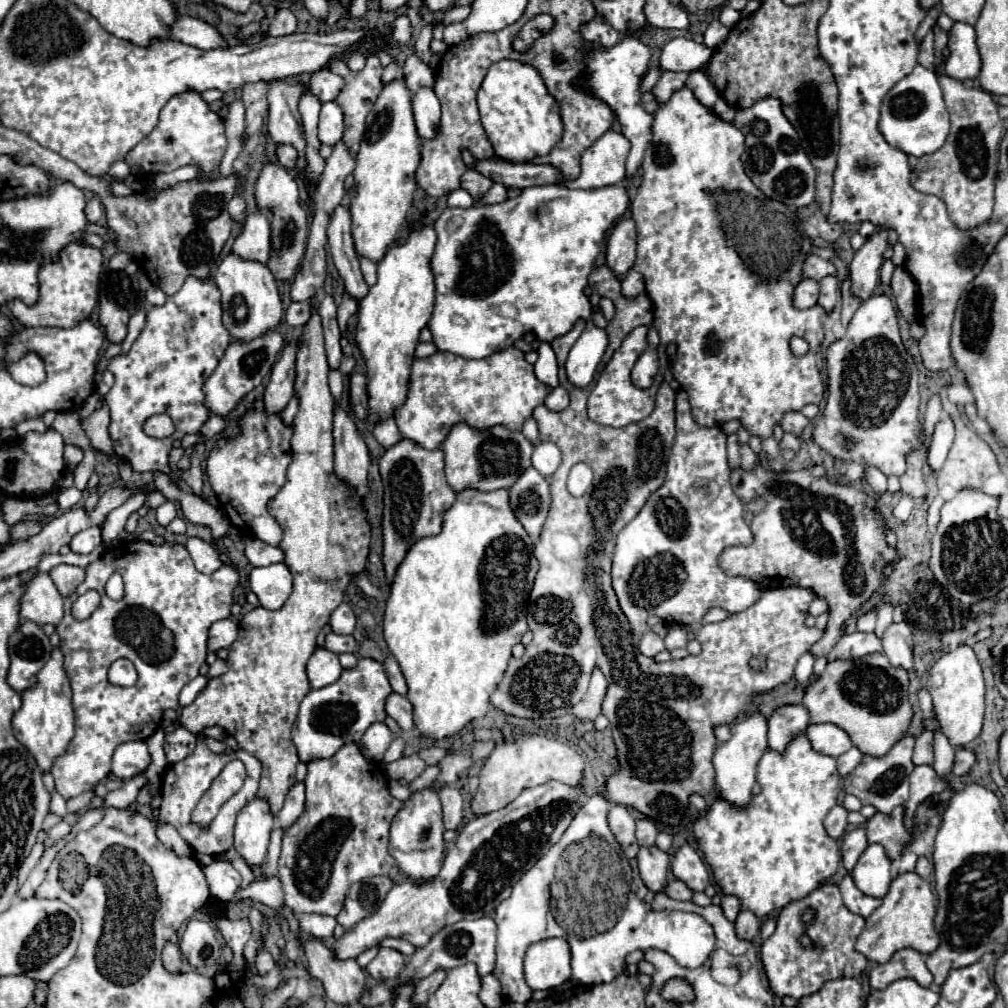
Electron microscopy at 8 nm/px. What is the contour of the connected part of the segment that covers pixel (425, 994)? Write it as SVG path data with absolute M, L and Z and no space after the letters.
M436 969L432 975L420 979L418 981L418 993L414 993L414 1001L418 1001L418 1005L426 1005L428 997L442 985L444 979L446 979L446 971L444 969Z

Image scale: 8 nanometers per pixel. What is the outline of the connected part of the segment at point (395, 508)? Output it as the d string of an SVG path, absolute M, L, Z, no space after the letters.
M402 439L380 457L380 475L384 483L384 571L388 583L392 581L398 565L404 561L406 551L422 537L438 535L442 529L442 515L456 501L444 477L444 455L440 449L428 451L410 439Z

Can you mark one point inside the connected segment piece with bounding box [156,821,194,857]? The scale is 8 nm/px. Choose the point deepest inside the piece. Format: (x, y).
(167, 834)

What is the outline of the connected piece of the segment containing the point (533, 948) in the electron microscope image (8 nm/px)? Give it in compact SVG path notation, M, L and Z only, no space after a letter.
M562 939L530 945L524 959L524 977L532 991L550 991L570 979L570 949Z

